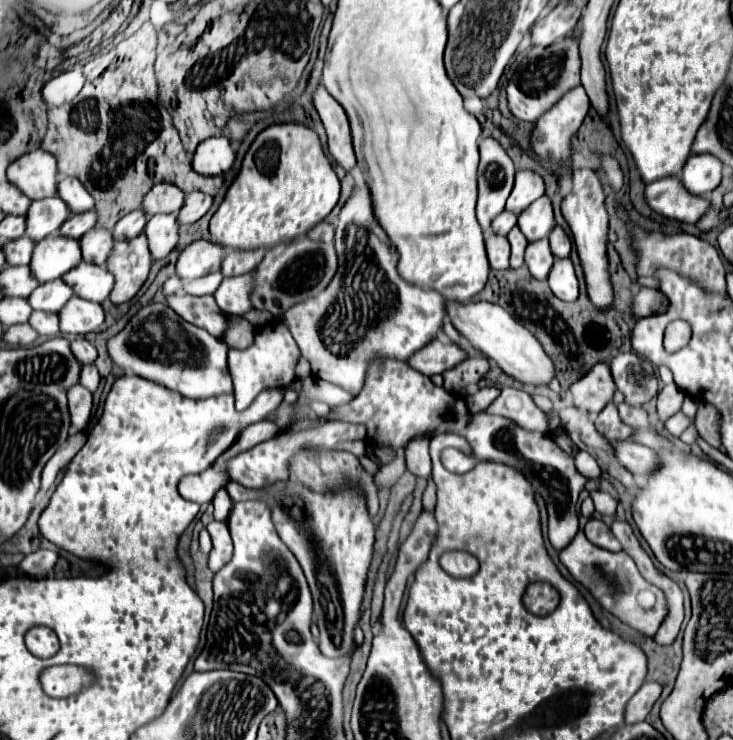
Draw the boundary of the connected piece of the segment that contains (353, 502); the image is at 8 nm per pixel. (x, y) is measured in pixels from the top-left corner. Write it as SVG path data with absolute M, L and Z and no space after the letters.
M230 481L226 491L236 503L262 497L270 505L278 535L296 555L308 579L314 597L316 625L320 629L320 651L326 657L344 657L352 653L354 627L360 619L360 607L374 555L374 525L368 517L362 495L358 491L320 495L292 481L280 481L264 493Z

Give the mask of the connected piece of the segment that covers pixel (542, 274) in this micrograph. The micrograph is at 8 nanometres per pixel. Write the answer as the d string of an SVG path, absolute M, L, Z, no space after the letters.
M540 239L528 245L526 249L526 267L532 273L532 277L536 277L538 281L546 281L548 273L552 269L554 263L554 255L548 247L548 239Z

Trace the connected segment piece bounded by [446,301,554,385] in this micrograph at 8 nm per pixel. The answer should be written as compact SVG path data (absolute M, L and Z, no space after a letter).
M486 301L466 303L466 305L460 303L456 307L446 305L446 313L450 315L454 327L470 341L470 345L474 345L486 357L496 361L514 379L530 385L546 385L554 377L554 365L544 353L542 345L524 325L512 319L500 305L486 303Z

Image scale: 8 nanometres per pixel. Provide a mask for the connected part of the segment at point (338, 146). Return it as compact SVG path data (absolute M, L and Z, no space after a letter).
M320 85L314 93L314 105L318 109L318 115L324 123L326 135L328 135L328 151L336 159L340 167L346 171L352 171L356 167L356 157L352 151L352 137L348 127L348 117L344 109L326 93L326 89Z

